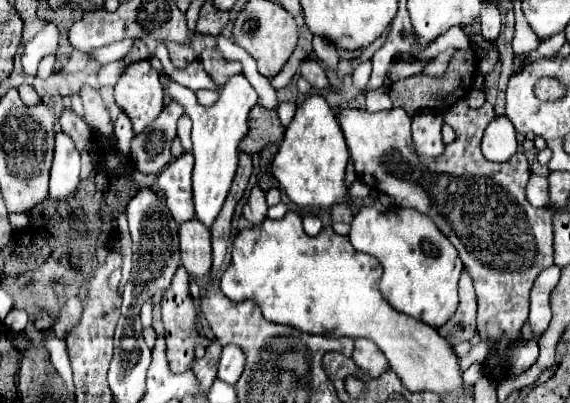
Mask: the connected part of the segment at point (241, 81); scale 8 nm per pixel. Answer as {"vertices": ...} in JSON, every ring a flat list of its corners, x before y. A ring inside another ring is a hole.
{"vertices":[[234,74,224,88,220,90,220,98,214,106,200,106,196,102,196,94,188,88,182,88,180,84,176,84,174,80,170,80,168,84,168,94,170,98,178,100,184,108,186,114,192,118,192,148,194,148,194,174,192,174,192,186,194,186,194,204,196,204,196,218,204,224,210,226,228,192,232,186,232,180,236,176,236,168,238,168,238,144,242,142,242,138,248,134,248,114,254,108,254,104,258,102,258,94,256,90,250,86,250,82,246,80,244,74]]}

